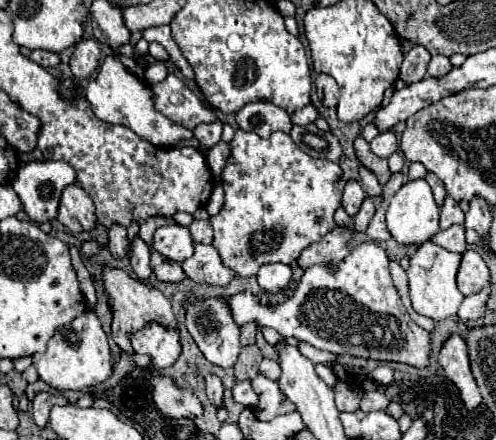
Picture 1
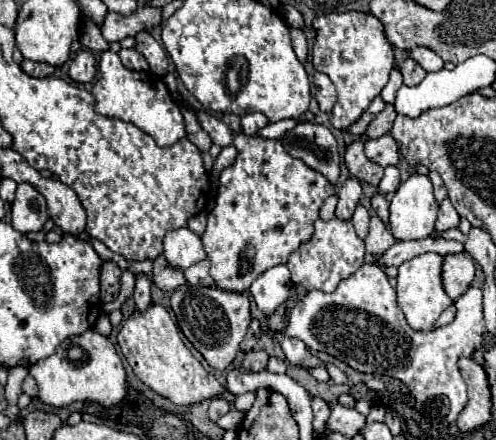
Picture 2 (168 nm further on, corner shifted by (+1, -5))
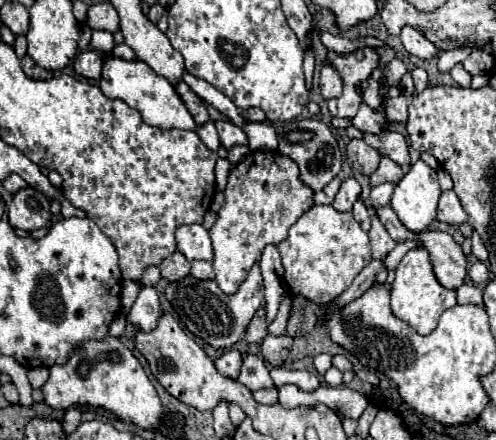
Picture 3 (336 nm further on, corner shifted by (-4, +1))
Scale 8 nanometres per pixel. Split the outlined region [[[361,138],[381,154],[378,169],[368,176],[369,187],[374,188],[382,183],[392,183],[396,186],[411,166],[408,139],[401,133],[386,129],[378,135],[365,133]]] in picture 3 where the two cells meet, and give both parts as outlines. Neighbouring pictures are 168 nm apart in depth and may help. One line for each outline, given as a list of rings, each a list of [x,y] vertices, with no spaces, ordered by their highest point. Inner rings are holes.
[[[385,129],[378,135],[365,133],[361,138],[370,147],[377,149],[381,155],[388,156],[397,165],[401,165],[403,170],[406,171],[411,166],[410,146],[408,139],[403,134]]]
[[[381,155],[378,169],[368,176],[370,178],[369,187],[374,188],[382,183],[392,183],[392,185],[396,186],[404,177],[405,172],[403,167],[397,165],[390,157]]]

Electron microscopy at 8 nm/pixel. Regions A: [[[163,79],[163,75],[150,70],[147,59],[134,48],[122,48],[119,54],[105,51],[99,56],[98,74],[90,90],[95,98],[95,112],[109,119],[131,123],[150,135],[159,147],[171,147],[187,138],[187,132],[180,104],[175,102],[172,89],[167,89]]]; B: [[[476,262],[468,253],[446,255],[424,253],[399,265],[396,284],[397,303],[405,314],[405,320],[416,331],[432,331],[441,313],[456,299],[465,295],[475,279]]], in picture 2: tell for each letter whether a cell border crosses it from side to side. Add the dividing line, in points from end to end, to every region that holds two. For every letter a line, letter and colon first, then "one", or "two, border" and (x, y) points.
A: two, border (119, 54), (120, 61), (128, 68), (133, 70), (149, 70)
B: two, border (444, 257), (441, 272), (442, 287), (453, 302)

